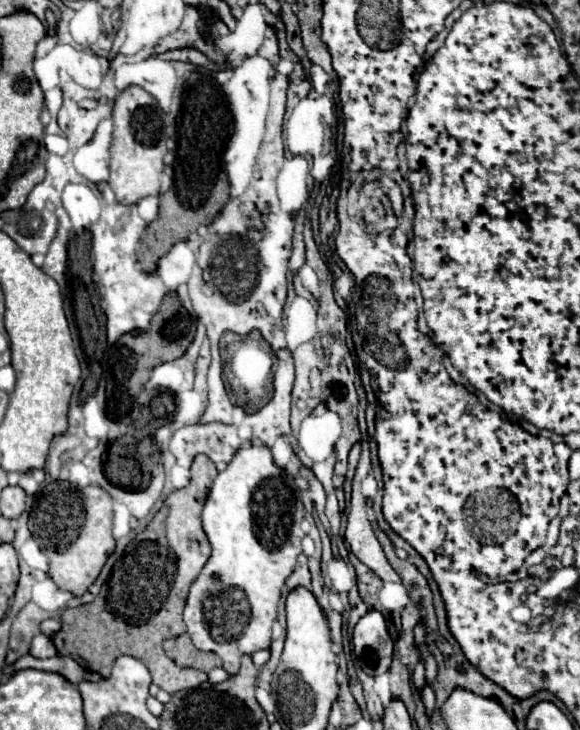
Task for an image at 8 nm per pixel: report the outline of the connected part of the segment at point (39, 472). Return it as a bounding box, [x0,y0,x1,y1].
[19,468,45,494]

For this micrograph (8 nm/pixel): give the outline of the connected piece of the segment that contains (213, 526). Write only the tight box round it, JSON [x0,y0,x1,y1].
[183,446,305,674]

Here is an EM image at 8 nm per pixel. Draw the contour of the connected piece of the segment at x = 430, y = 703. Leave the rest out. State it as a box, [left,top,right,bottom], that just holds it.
[421,684,435,714]

